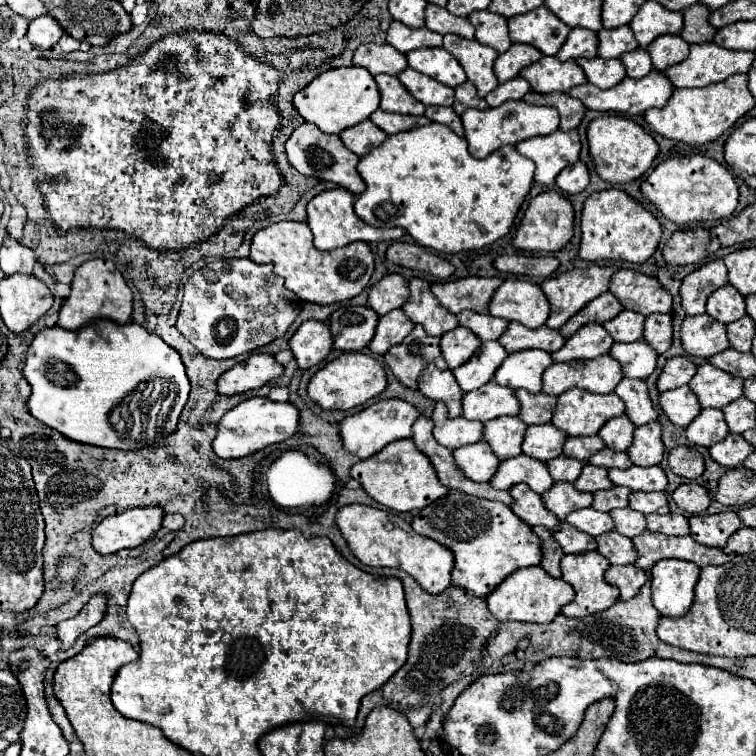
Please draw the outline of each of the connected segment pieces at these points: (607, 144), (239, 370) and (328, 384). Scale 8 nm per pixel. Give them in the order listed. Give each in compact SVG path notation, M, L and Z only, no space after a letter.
M600 116L592 120L588 126L588 146L598 176L612 184L624 184L640 178L646 174L658 154L656 140L634 120L622 116Z
M252 354L246 362L236 364L232 370L220 376L218 392L224 396L234 396L248 390L256 390L282 376L282 372L284 372L284 366L278 364L274 356Z
M350 352L340 354L336 360L328 362L322 370L314 374L314 378L308 384L308 396L326 410L350 410L378 396L380 392L384 392L386 386L386 370L376 358L362 352Z

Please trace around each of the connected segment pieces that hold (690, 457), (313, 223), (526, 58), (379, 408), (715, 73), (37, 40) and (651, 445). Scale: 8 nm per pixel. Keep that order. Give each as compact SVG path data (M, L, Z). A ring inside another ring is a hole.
M694 446L672 448L668 454L668 462L670 462L670 468L674 470L674 474L688 478L688 480L698 478L704 472L704 458Z
M332 188L324 190L308 202L308 226L314 234L314 246L318 250L334 250L346 246L350 242L382 242L382 240L400 240L404 236L404 228L374 228L364 224L354 214L354 194L346 188Z
M512 44L506 52L498 54L498 58L494 62L494 72L498 76L498 82L508 82L508 80L516 78L522 68L526 68L528 64L534 64L540 58L542 58L542 54L534 46Z
M378 400L364 408L362 412L348 416L340 422L340 434L342 434L342 444L348 448L348 452L360 456L360 458L370 458L378 454L384 446L388 446L394 440L402 438L412 438L412 424L420 416L420 412L404 400Z
M692 44L690 56L676 66L664 70L676 88L708 86L722 82L732 74L746 74L754 62L754 52L724 50L718 44Z
M42 16L40 20L30 22L26 36L32 42L32 46L46 50L46 48L56 46L56 42L60 40L62 34L64 34L64 30L60 28L60 24L52 16Z
M658 422L644 424L636 428L634 442L628 448L628 456L636 466L656 466L664 456L662 426Z

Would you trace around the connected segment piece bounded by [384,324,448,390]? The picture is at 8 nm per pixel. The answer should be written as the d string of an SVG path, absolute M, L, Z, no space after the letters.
M416 324L412 334L408 334L398 346L392 346L384 354L384 360L388 368L394 372L394 376L412 390L418 388L420 372L430 362L440 364L440 358L442 358L442 368L446 370L448 364L444 362L444 356L440 354L440 338L428 336L424 332L424 326L420 324Z

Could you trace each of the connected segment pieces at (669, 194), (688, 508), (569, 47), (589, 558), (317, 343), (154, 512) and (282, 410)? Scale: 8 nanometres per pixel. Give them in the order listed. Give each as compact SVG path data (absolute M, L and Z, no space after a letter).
M702 154L668 158L660 162L642 182L642 194L672 222L692 224L706 220L722 220L738 206L738 186L734 176L716 160Z
M690 482L690 484L682 484L674 490L672 494L674 502L688 514L702 514L708 506L710 506L710 494L704 486Z
M572 28L564 48L556 54L560 62L570 58L594 58L598 54L598 34L584 28Z
M584 552L584 554L566 554L562 558L562 578L574 588L576 598L562 608L562 614L568 618L584 618L596 612L608 610L618 600L618 588L610 586L604 580L604 572L608 570L610 562L600 552Z
M308 320L304 322L290 340L290 350L298 362L298 368L308 370L320 364L332 350L332 334L326 322Z
M160 506L130 508L104 518L92 532L92 546L100 554L114 554L122 548L136 548L162 528L164 510Z
M256 396L224 414L224 418L218 424L218 434L212 446L214 452L224 460L244 458L270 444L288 440L298 432L298 424L300 424L300 410L292 402L272 402L270 398Z

